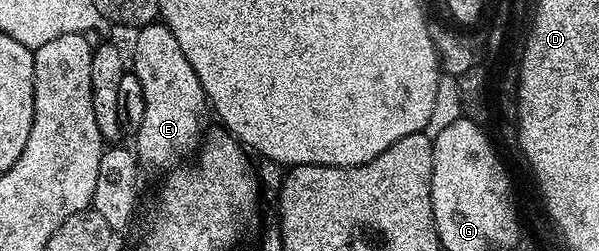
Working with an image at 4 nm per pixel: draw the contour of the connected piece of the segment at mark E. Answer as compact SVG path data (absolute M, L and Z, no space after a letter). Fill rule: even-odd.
M155 21L137 28L135 35L132 74L140 81L140 89L144 89L144 121L140 121L135 138L138 140L132 147L143 168L174 169L197 152L204 138L202 114L208 111L208 100L196 69L188 65L188 57L184 57L176 37L172 37L172 29Z

